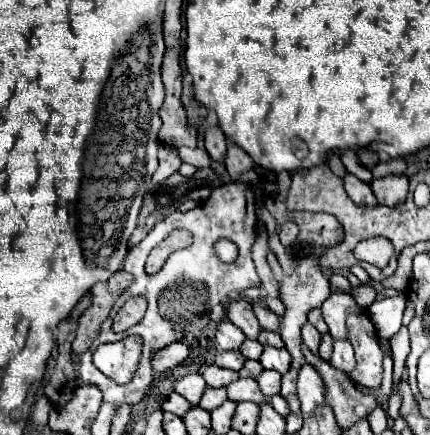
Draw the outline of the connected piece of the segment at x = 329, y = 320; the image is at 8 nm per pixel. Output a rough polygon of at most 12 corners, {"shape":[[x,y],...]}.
{"shape":[[333,289],[323,303],[331,337],[347,337],[345,319],[361,307]]}

